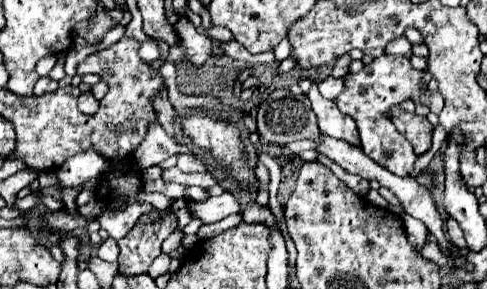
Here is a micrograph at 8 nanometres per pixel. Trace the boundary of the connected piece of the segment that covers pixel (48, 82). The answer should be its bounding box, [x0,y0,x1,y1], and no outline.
[34,77,58,95]

